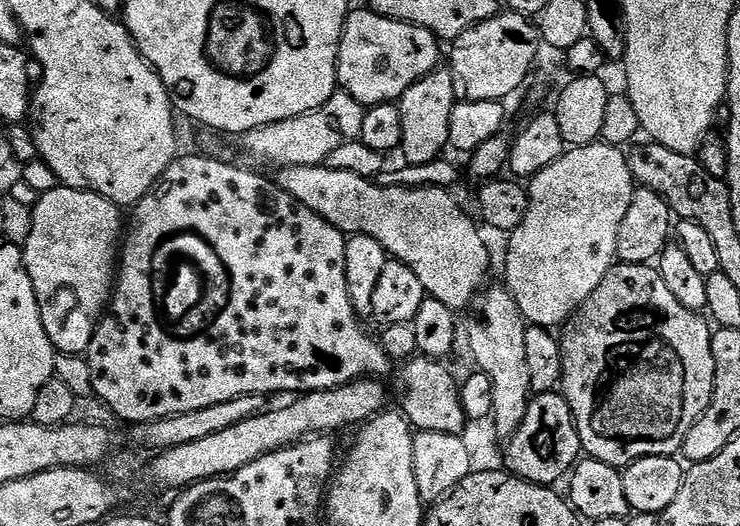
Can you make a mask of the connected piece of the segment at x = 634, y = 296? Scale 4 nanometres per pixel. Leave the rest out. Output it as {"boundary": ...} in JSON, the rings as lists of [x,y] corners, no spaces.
{"boundary":[[[617,263],[612,271],[606,274],[606,278],[586,298],[583,306],[576,311],[575,316],[563,325],[564,336],[559,337],[562,350],[562,395],[574,414],[574,422],[578,426],[581,449],[591,459],[604,462],[611,468],[621,470],[634,463],[635,460],[650,458],[651,456],[676,456],[684,447],[686,434],[690,434],[692,427],[702,418],[702,414],[712,405],[712,391],[716,388],[716,367],[714,366],[714,354],[712,353],[713,329],[708,328],[709,321],[701,313],[691,312],[683,308],[670,294],[666,282],[662,282],[659,271],[647,264],[621,264]]]}

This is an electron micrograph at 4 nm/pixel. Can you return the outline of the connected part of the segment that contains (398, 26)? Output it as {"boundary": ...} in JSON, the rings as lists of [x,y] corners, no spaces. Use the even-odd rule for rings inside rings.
{"boundary":[[[371,10],[363,11],[353,11],[344,24],[336,63],[339,87],[361,106],[399,101],[410,86],[436,71],[441,63],[441,41],[430,30],[419,28],[417,24],[391,20]]]}

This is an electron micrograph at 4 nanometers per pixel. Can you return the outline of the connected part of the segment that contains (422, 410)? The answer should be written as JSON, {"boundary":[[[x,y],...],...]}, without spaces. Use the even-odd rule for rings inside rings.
{"boundary":[[[417,355],[400,372],[404,385],[400,388],[400,404],[403,415],[413,429],[421,432],[437,432],[443,436],[459,437],[466,425],[466,417],[460,401],[460,384],[443,367],[439,360]]]}

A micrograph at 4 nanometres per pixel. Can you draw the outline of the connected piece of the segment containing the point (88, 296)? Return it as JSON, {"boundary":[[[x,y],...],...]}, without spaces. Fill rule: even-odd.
{"boundary":[[[55,187],[45,196],[43,193],[37,199],[36,207],[32,209],[30,238],[22,245],[24,265],[38,298],[42,326],[46,326],[46,334],[56,347],[57,353],[84,356],[109,307],[118,279],[118,253],[122,248],[121,209],[96,192],[86,192],[82,188]]]}

